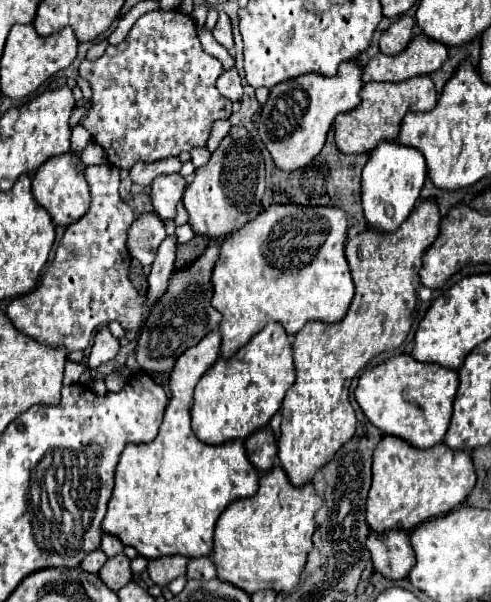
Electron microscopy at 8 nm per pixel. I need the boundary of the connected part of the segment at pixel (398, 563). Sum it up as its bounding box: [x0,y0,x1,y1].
[366,530,416,580]

